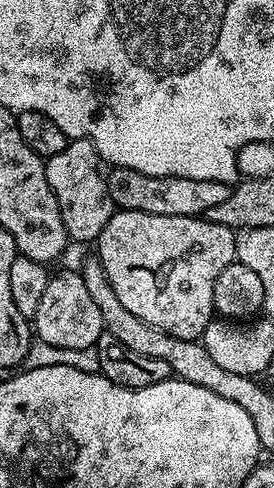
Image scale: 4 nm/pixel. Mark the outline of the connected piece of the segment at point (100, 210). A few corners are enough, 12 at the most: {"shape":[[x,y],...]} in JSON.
{"shape":[[68,139],[46,157],[68,241],[98,241],[117,210],[107,161]]}

